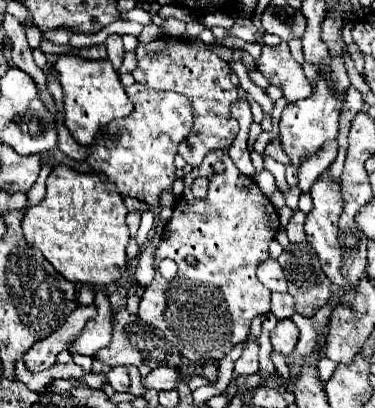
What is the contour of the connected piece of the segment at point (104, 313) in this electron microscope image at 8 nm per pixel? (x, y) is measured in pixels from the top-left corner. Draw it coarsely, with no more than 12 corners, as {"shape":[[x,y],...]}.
{"shape":[[95,294],[97,318],[85,324],[71,352],[95,356],[113,336],[111,306]]}

